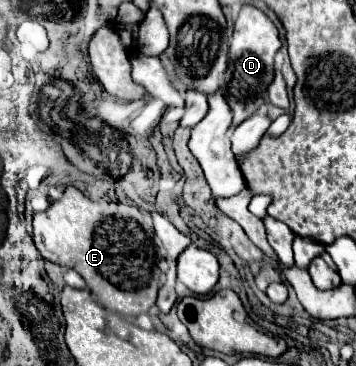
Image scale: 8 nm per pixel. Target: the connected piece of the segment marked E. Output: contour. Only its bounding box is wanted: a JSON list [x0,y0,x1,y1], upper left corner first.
[32,186,160,316]

